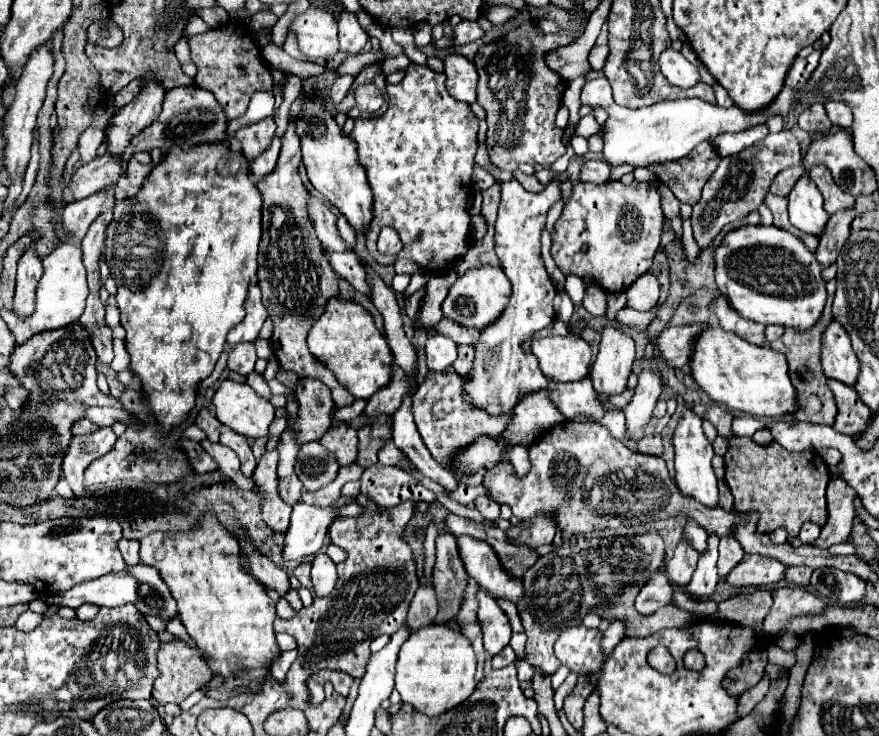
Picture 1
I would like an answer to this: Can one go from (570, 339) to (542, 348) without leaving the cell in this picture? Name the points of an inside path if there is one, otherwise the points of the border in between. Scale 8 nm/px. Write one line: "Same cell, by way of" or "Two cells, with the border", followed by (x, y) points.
Same cell, by way of (560, 353)

